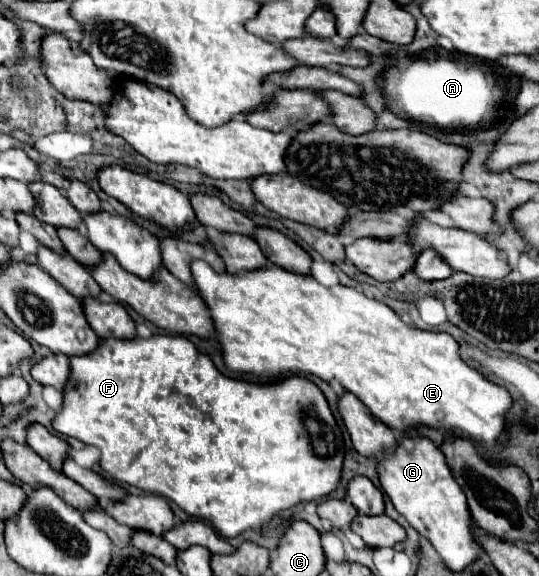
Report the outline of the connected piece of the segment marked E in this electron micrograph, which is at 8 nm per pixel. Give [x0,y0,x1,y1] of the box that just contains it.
[190,260,512,450]

